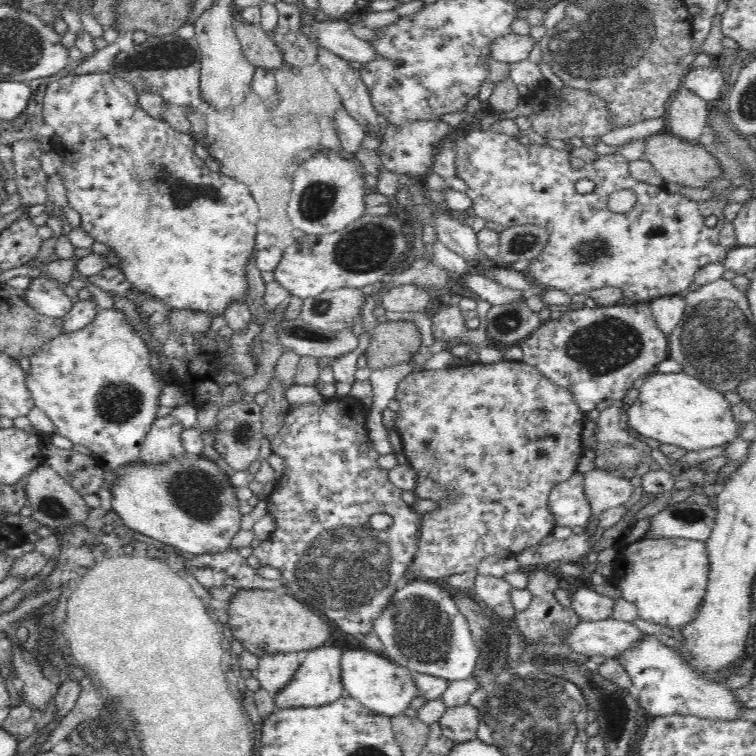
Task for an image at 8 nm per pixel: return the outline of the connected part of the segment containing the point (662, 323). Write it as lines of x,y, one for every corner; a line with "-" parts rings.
666,295
650,301
657,326
669,337
685,315
684,295

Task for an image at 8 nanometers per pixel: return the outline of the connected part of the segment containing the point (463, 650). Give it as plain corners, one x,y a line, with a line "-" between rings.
416,579
398,586
387,607
373,620
372,632
384,645
383,655
410,671
452,682
467,680
476,670
479,650
469,622
459,611
453,593
436,583

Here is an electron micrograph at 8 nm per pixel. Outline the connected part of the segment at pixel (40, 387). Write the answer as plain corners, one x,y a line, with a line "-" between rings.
100,308
90,325
49,340
30,358
25,383
35,406
49,416
56,434
89,448
92,457
103,467
104,484
96,495
106,510
111,508
111,486
115,478
126,466
139,461
139,450
161,406
158,398
162,394
163,378
156,375
150,365
150,350
121,311

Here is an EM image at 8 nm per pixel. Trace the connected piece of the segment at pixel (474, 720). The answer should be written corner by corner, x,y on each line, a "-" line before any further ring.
470,704
448,707
438,721
443,736
454,740
455,744
477,739
480,722
477,708

